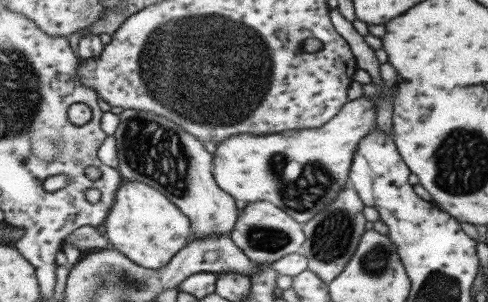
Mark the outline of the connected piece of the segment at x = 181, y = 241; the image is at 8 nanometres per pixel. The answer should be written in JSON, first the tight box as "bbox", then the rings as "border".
{"bbox":[104,180,192,269],"border":[[[124,180],[116,195],[115,205],[104,223],[104,234],[115,250],[143,267],[159,269],[169,264],[176,253],[189,244],[189,235],[192,233],[190,217],[161,190],[139,181]]]}

